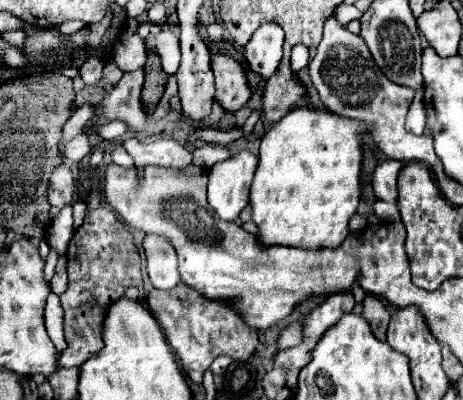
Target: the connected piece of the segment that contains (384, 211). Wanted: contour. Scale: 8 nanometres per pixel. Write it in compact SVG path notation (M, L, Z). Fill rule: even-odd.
M377 200L377 202L373 204L373 212L375 212L375 216L377 216L379 220L383 220L383 222L401 220L401 214L399 214L397 206L395 206L395 204L391 204L391 202L383 202L383 200Z

